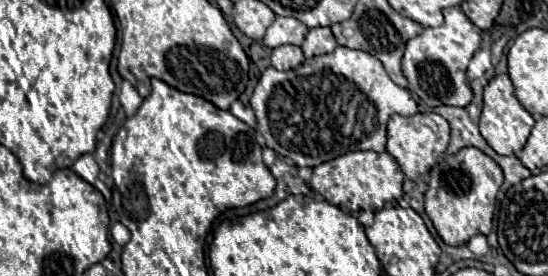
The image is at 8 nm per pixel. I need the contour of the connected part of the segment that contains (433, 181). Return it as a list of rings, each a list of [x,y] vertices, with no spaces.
[[[460,149],[454,161],[440,161],[428,175],[426,213],[446,245],[466,245],[474,235],[488,235],[496,207],[496,195],[504,181],[502,169],[480,149]]]

